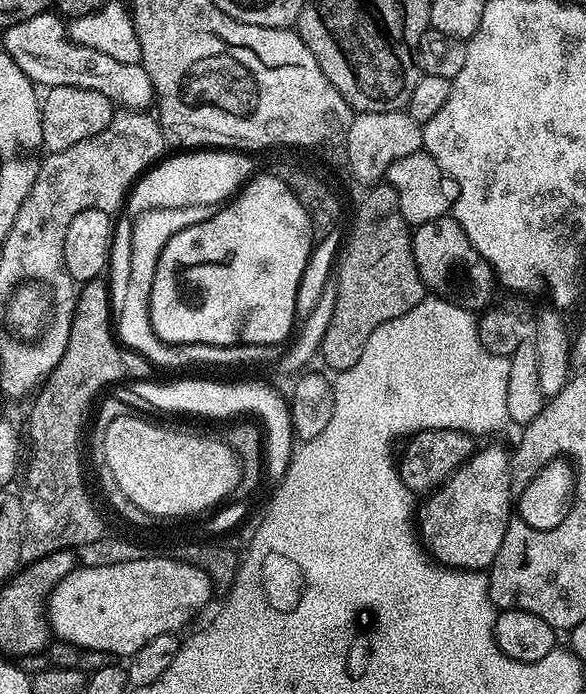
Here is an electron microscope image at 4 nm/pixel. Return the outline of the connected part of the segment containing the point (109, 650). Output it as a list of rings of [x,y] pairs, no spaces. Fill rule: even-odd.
[[[150,557],[140,560],[127,560],[126,562],[118,562],[117,564],[107,564],[106,566],[90,566],[85,568],[78,566],[70,574],[66,574],[66,578],[62,578],[62,582],[58,582],[48,595],[46,603],[46,617],[48,627],[54,633],[57,641],[63,642],[65,645],[71,646],[77,650],[87,650],[89,653],[105,653],[112,658],[127,658],[133,656],[138,650],[142,650],[142,646],[146,646],[146,642],[150,642],[150,638],[158,638],[158,634],[179,633],[179,628],[184,628],[196,616],[199,608],[204,608],[208,604],[208,599],[213,599],[214,593],[212,589],[211,578],[206,572],[195,563],[185,563],[183,560],[175,560],[170,557]]]

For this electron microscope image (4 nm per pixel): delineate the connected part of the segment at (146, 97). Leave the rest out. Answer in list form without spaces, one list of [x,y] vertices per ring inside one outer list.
[[[45,10],[34,18],[11,24],[9,28],[3,29],[2,36],[3,51],[14,58],[16,65],[37,86],[45,89],[78,86],[86,90],[98,90],[98,94],[106,94],[113,105],[124,110],[148,110],[153,107],[152,83],[143,64],[118,62],[110,58],[110,54],[98,54],[98,50],[75,44],[68,39],[65,23],[55,11]]]

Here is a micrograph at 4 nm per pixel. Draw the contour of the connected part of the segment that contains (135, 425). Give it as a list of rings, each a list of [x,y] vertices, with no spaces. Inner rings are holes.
[[[120,417],[111,422],[105,434],[105,465],[121,487],[126,498],[152,515],[187,518],[191,512],[204,512],[239,489],[242,469],[231,447],[224,448],[220,440],[208,436],[191,436],[185,430],[150,426],[138,418]]]

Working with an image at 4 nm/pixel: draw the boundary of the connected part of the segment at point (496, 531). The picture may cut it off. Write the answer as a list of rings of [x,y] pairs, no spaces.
[[[484,448],[473,452],[468,463],[457,470],[446,483],[441,484],[435,492],[427,497],[424,509],[418,512],[418,535],[433,560],[437,563],[445,564],[448,568],[463,568],[469,572],[478,572],[491,568],[494,558],[498,554],[498,546],[502,546],[502,538],[506,538],[506,526],[508,521],[514,516],[514,493],[512,491],[512,469],[510,467],[510,456],[507,451],[503,452],[500,448]]]

